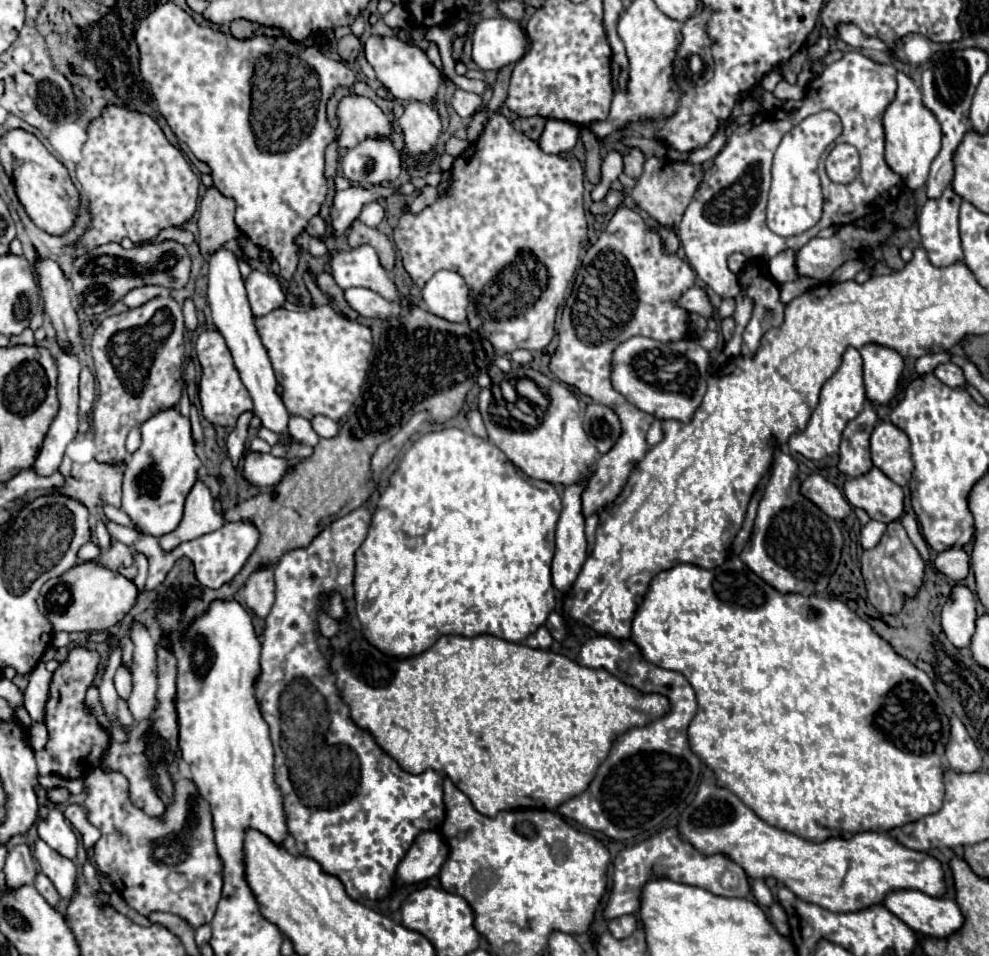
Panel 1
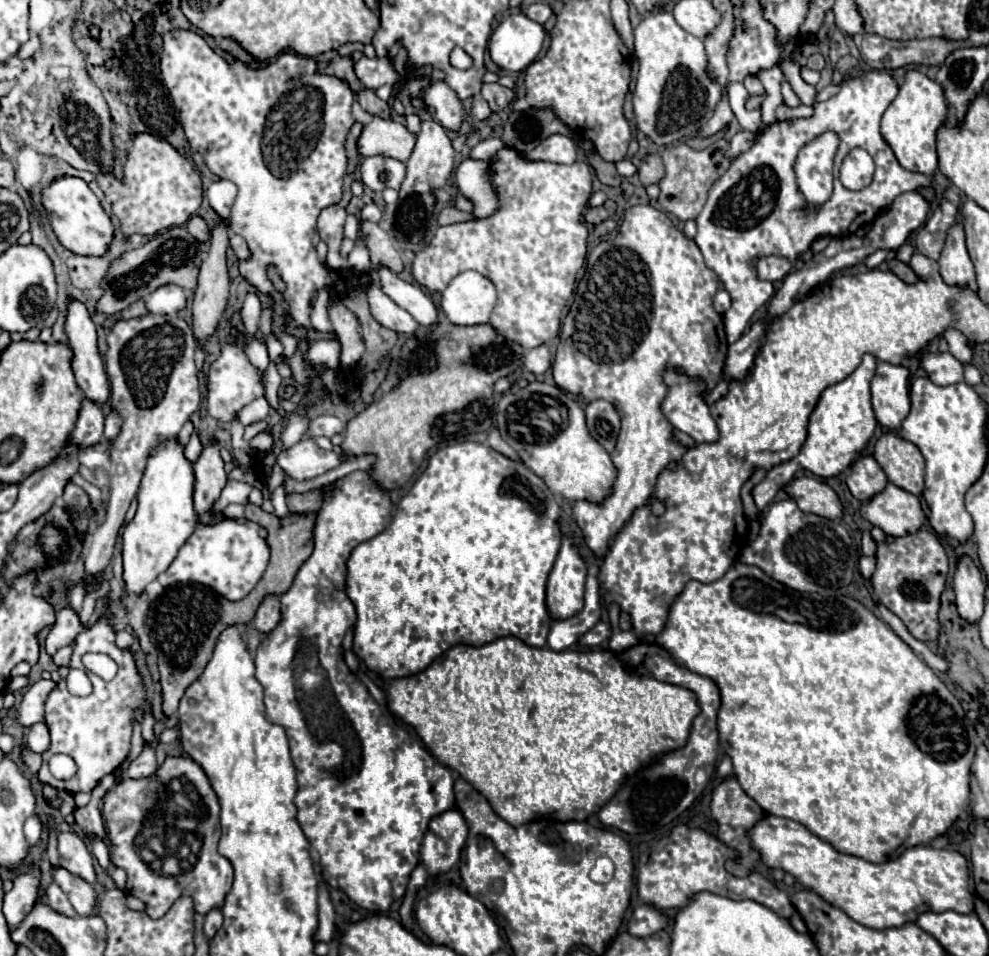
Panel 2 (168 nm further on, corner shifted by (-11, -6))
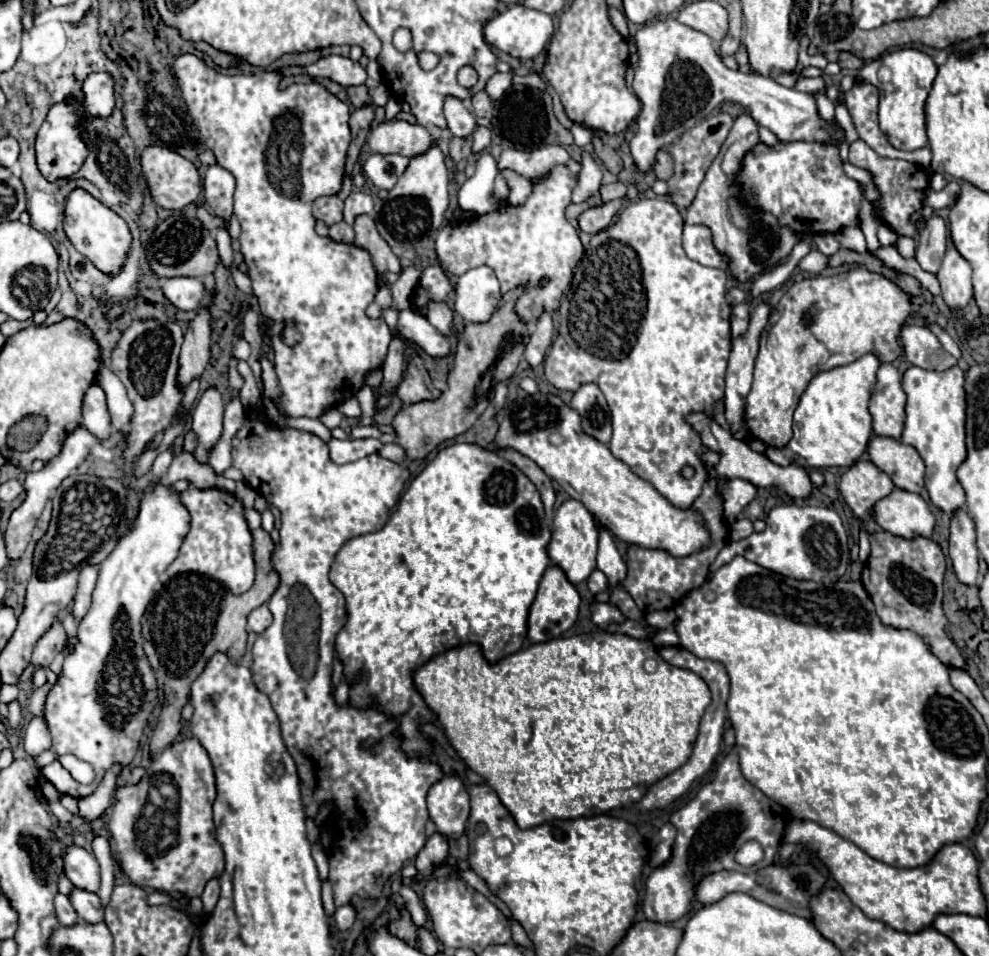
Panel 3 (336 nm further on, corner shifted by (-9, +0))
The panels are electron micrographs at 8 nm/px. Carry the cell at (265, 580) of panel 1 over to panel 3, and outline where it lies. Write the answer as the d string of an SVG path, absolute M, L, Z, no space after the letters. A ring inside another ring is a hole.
M260 605L248 615L248 629L254 633L262 633L272 623L272 613L266 605Z

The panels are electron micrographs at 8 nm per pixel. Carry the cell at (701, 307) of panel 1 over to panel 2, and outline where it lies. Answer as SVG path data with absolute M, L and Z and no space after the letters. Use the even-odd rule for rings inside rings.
M720 289L720 291L716 293L716 297L714 297L712 307L714 307L720 315L724 315L724 313L728 311L728 307L730 307L730 295L728 295L724 289Z

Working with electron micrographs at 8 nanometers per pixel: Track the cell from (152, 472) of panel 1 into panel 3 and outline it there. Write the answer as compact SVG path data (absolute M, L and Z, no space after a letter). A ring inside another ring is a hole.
M154 485L142 495L140 513L132 529L118 541L116 549L100 565L98 581L92 593L92 607L86 613L86 617L78 623L78 633L76 633L78 643L74 645L74 651L64 659L64 669L46 699L44 719L52 733L52 749L58 755L70 753L82 761L92 763L96 771L96 781L92 785L80 785L76 781L70 781L70 773L60 763L46 765L44 777L64 795L72 795L76 799L88 797L90 793L94 793L94 789L98 787L98 783L104 779L106 771L112 765L120 763L122 767L128 767L140 747L142 733L148 727L148 719L158 707L158 685L156 685L154 671L146 659L146 653L142 649L144 637L142 637L140 619L146 613L146 607L156 593L160 573L164 573L166 567L176 559L178 549L188 533L188 525L190 525L190 515L180 503L178 495L174 495L164 485Z

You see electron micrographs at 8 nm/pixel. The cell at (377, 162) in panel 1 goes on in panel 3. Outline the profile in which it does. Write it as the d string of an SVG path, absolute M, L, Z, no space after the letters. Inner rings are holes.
M372 153L364 163L364 173L378 189L390 191L396 185L398 177L408 167L408 161L410 159L402 157L402 155L376 155L376 153Z

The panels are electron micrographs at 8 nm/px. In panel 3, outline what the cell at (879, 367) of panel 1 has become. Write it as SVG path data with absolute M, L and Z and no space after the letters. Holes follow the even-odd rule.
M882 363L878 369L876 389L870 399L870 413L874 419L874 433L882 437L900 439L904 429L904 405L906 393L900 385L902 377L890 363Z

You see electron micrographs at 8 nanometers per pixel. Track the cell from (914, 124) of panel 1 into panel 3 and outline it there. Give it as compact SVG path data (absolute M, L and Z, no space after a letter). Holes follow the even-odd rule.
M902 47L892 53L886 53L870 63L866 63L858 75L872 83L880 93L880 105L878 105L878 117L880 117L880 129L888 137L888 141L902 151L916 151L920 147L928 145L926 137L926 119L924 119L924 103L930 93L932 81L936 77L936 63L930 55L914 49L914 47ZM880 65L888 65L892 69L892 79L888 83L880 83L876 79L876 71Z

